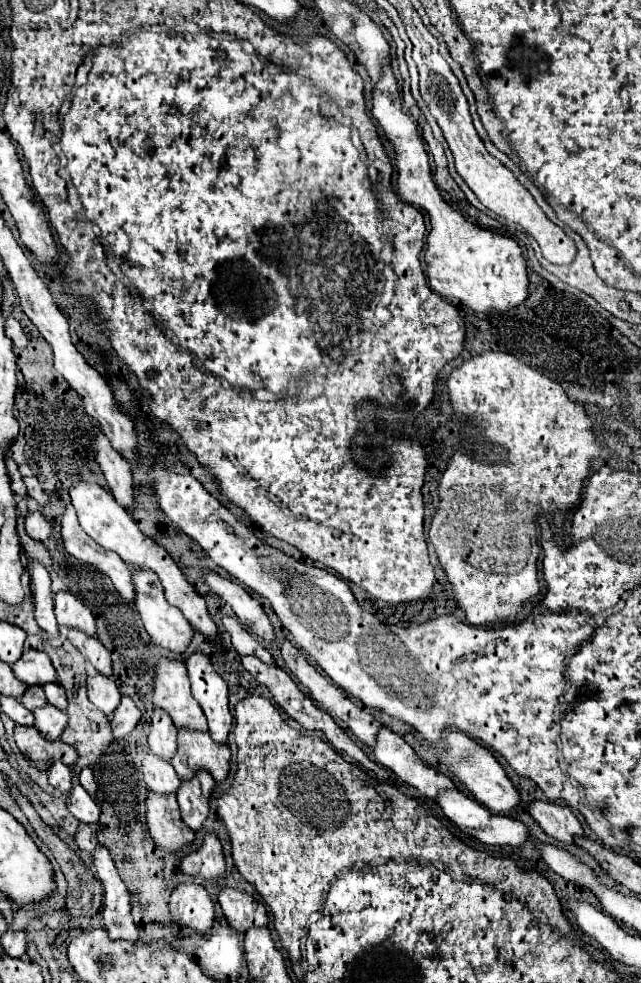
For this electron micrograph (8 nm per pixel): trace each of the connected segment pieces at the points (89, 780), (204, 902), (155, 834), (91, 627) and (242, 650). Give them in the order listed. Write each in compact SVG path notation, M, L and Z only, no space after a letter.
M83 768L81 770L81 774L79 774L79 782L81 782L81 786L93 796L95 794L95 780L93 780L93 772L91 772L91 768Z
M197 882L177 884L169 898L171 918L201 934L209 934L213 924L213 902L207 890Z
M147 790L145 808L149 834L159 848L173 852L193 842L195 832L181 820L175 794L157 794Z
M71 592L55 594L55 616L61 626L75 626L87 634L95 634L95 618L91 610Z
M227 616L227 618L221 620L221 624L223 624L225 632L229 632L229 636L231 636L231 644L233 644L233 648L237 650L237 654L241 654L241 656L253 654L253 656L261 658L263 662L273 664L271 654L269 654L269 652L259 644L259 640L257 640L251 632L247 632L235 618L229 618L229 616Z

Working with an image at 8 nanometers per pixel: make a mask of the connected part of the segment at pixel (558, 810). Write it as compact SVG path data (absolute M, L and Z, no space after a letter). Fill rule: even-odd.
M527 802L527 812L533 816L533 820L555 840L571 844L575 834L583 834L581 822L577 816L563 804L547 804L547 802Z

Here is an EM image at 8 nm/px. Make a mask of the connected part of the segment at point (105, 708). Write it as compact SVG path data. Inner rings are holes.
M93 674L87 676L87 692L89 692L89 700L109 718L109 714L113 714L113 710L119 706L121 694L117 684L103 674Z

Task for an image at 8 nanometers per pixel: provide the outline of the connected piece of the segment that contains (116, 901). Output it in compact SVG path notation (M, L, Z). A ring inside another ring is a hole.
M97 846L93 852L93 868L95 876L103 884L103 920L111 938L137 940L137 926L131 918L129 906L129 890L121 880L107 848Z

